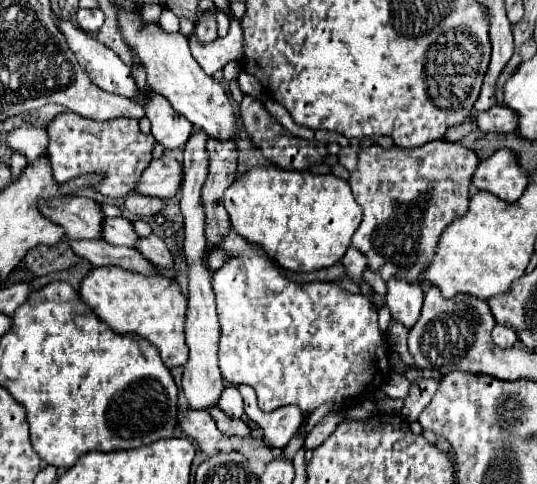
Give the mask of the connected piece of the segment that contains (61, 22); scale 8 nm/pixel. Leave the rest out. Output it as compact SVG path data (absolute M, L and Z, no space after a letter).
M57 18L57 26L59 26L59 30L63 32L63 36L65 36L71 52L77 56L81 68L89 74L89 78L91 78L101 90L105 90L105 92L115 92L115 94L121 94L121 96L131 98L131 100L141 98L143 104L147 102L147 92L143 92L143 94L139 96L137 86L135 86L135 80L133 80L133 76L131 76L131 68L125 66L115 52L111 52L111 50L109 50L105 44L101 44L95 36L83 32L79 26L75 26L73 22L69 22L67 18Z

